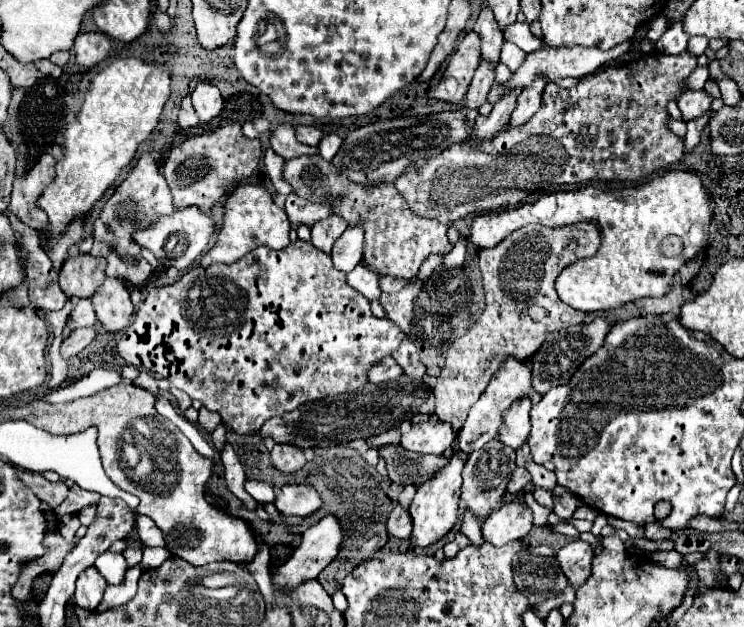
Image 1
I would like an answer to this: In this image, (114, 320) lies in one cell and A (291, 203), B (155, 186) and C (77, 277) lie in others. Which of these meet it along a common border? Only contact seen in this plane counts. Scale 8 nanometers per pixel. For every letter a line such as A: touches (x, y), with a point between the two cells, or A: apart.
A: apart
B: touches (115, 277)
C: touches (98, 288)

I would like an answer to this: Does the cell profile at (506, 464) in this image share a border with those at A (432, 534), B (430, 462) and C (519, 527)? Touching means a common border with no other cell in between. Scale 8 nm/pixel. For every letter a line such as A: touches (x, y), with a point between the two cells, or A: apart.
A: touches (461, 484)
B: apart
C: touches (494, 510)

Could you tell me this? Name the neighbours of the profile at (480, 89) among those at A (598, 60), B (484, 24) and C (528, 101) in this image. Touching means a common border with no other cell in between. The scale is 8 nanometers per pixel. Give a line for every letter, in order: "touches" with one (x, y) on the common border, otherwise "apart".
A: touches (489, 91)
B: touches (489, 62)
C: apart

